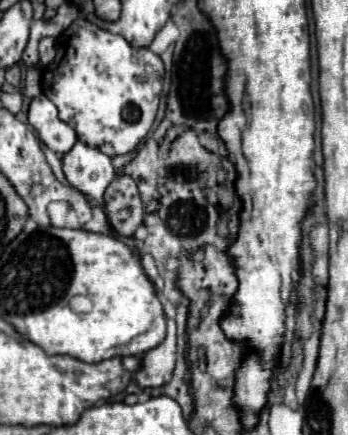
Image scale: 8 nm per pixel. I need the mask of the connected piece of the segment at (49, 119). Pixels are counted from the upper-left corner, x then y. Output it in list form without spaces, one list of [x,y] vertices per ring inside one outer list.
[[[47,96],[31,100],[29,124],[35,128],[39,140],[53,152],[65,154],[77,142],[75,130],[57,118],[57,108]]]

